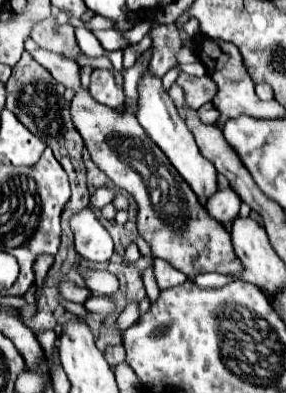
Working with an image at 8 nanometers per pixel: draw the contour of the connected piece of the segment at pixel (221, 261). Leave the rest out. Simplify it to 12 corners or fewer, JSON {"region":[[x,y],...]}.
{"region":[[30,53],[75,95],[92,161],[128,191],[154,257],[238,275],[230,233],[136,115],[94,103],[78,63]]}

